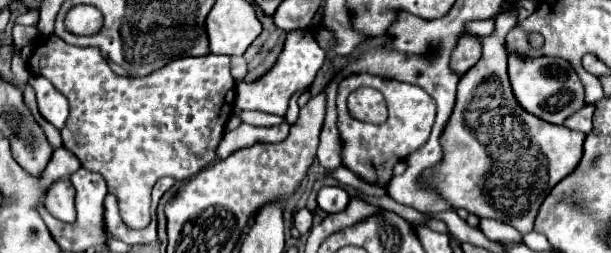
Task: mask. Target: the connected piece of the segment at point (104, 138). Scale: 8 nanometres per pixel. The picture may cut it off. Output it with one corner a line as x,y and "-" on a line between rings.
54,33
50,37
34,39
32,47
28,71
46,77
70,103
70,117
62,129
64,147
80,159
82,167
102,173
108,183
108,193
118,199
120,217
130,229
148,227
150,191
160,177
170,175
184,181
218,159
216,147
224,137
224,127
232,115
236,97
236,81
230,75
228,55
210,53
206,57
176,59
146,77
120,77
110,69
96,47
68,45

